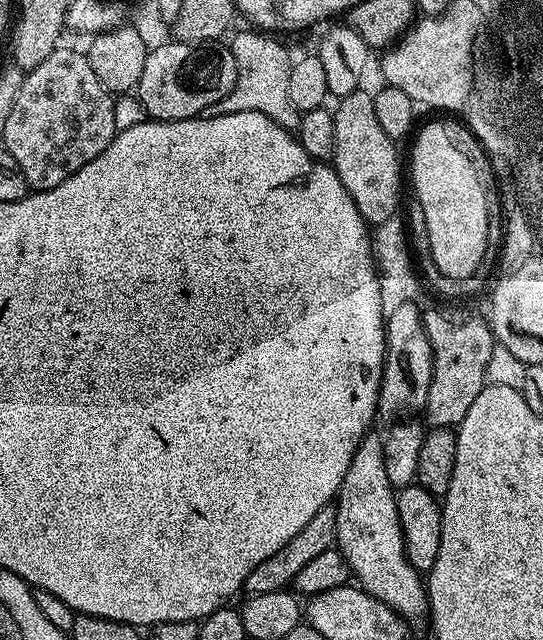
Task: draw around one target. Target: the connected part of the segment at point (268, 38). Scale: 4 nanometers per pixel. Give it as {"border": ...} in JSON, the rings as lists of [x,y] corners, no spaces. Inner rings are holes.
{"border":[[[259,29],[237,30],[231,36],[230,46],[234,53],[234,65],[238,69],[238,77],[234,81],[234,89],[222,101],[218,101],[209,107],[206,114],[210,117],[218,117],[226,113],[242,113],[253,111],[270,117],[278,125],[286,130],[295,132],[300,126],[301,112],[290,105],[289,90],[290,69],[292,68],[293,56],[288,56],[288,51],[279,43],[279,38],[265,33]]]}

